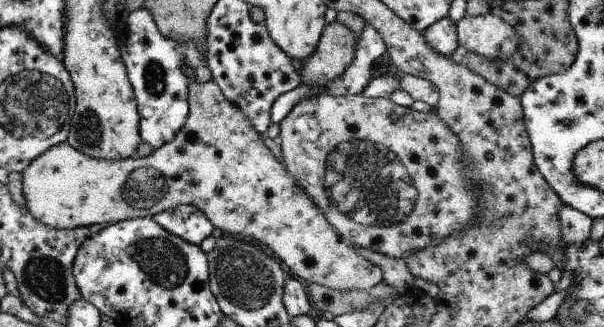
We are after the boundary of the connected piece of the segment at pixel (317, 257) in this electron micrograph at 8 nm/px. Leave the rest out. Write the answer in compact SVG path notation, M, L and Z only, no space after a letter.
M214 80L204 83L193 81L191 85L192 87L189 89L188 123L185 124L185 127L178 132L178 135L171 142L162 145L161 148L154 148L149 156L142 158L134 156L124 161L106 161L106 159L90 157L82 153L81 150L74 149L74 146L70 145L67 141L54 145L53 148L50 148L48 151L42 153L41 156L38 156L37 159L22 172L22 190L26 201L24 207L26 207L35 218L38 218L38 221L44 223L44 225L54 227L54 229L70 231L70 229L90 227L91 225L108 226L109 224L115 224L138 217L148 216L153 218L157 213L165 212L166 209L177 208L178 205L194 205L197 206L218 229L220 229L222 235L232 235L233 237L245 241L254 242L255 245L264 245L264 247L268 247L268 251L278 259L287 274L296 277L305 284L316 283L316 285L324 285L338 291L352 291L370 289L382 282L384 279L382 269L378 265L372 264L370 261L366 260L363 256L358 255L352 246L349 246L341 239L337 231L328 223L328 220L324 217L323 212L316 205L316 202L306 194L306 191L294 183L295 178L291 175L289 170L276 159L274 153L263 143L261 134L254 129L254 125L248 121L248 117L242 113L242 109L238 109L234 103L230 103L230 101L226 99L221 86Z

